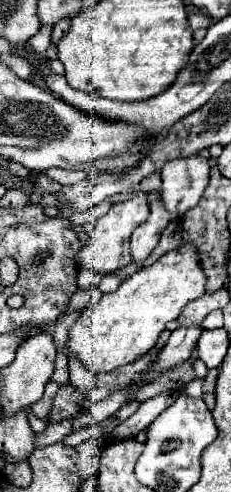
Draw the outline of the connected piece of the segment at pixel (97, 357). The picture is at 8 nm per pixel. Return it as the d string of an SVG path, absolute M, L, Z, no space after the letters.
M181 244L163 254L155 264L143 266L121 282L115 292L83 310L81 318L69 330L69 354L79 356L93 374L109 372L129 364L151 350L169 320L175 320L187 302L205 294L207 276L199 264L199 250L193 244Z

